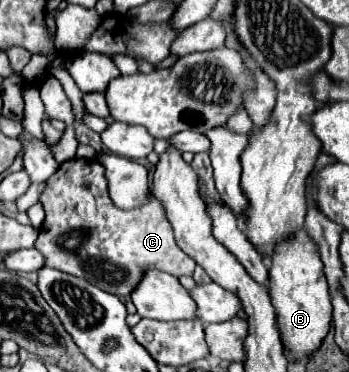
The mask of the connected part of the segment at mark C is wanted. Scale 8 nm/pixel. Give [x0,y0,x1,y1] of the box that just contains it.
[35,158,195,296]

